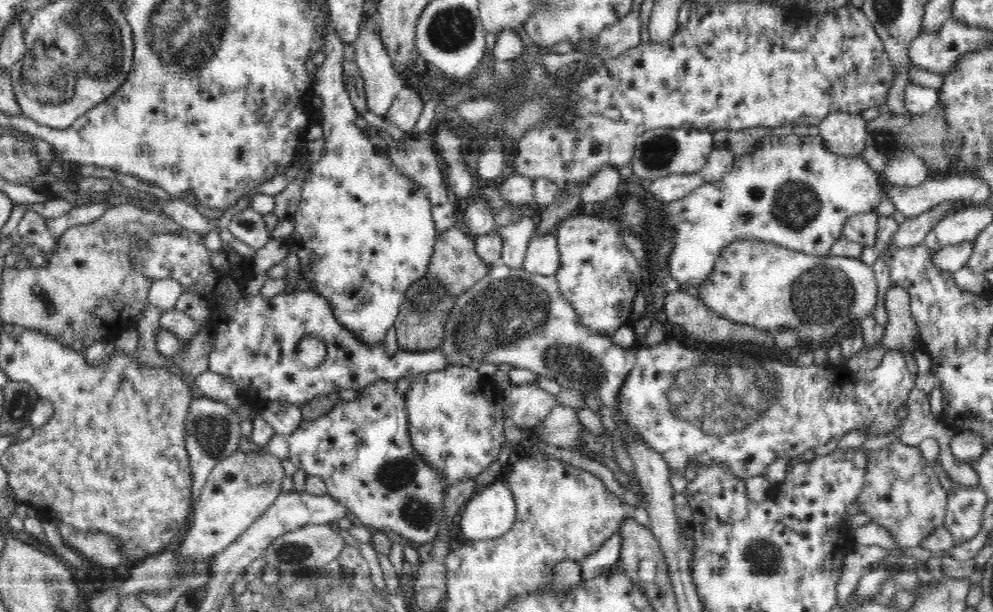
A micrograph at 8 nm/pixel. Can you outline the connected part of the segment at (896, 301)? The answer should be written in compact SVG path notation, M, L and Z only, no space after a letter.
M901 286L886 290L888 320L883 336L885 350L913 353L921 346L921 338L910 309L910 296Z

